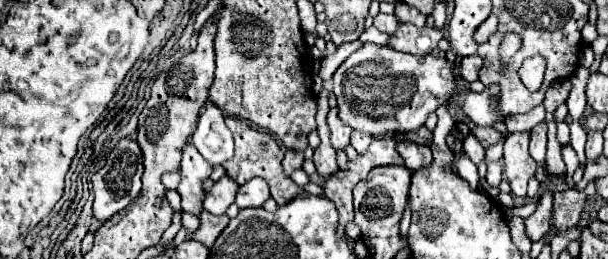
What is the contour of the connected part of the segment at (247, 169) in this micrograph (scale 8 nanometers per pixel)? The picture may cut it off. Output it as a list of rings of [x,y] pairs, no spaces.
[[[231,115],[225,117],[225,123],[227,123],[227,127],[231,129],[231,133],[235,137],[235,155],[233,155],[233,159],[229,159],[229,161],[223,163],[227,175],[233,181],[237,181],[239,185],[243,185],[245,181],[249,181],[253,177],[265,179],[267,185],[269,185],[271,197],[277,201],[277,205],[285,205],[285,203],[289,203],[289,199],[293,199],[297,193],[301,193],[301,187],[297,187],[291,179],[285,177],[283,167],[281,167],[283,151],[281,151],[281,147],[277,145],[277,141],[267,131],[259,131],[259,129],[251,127],[249,123],[245,123],[245,121],[237,119],[237,117],[231,117]]]

